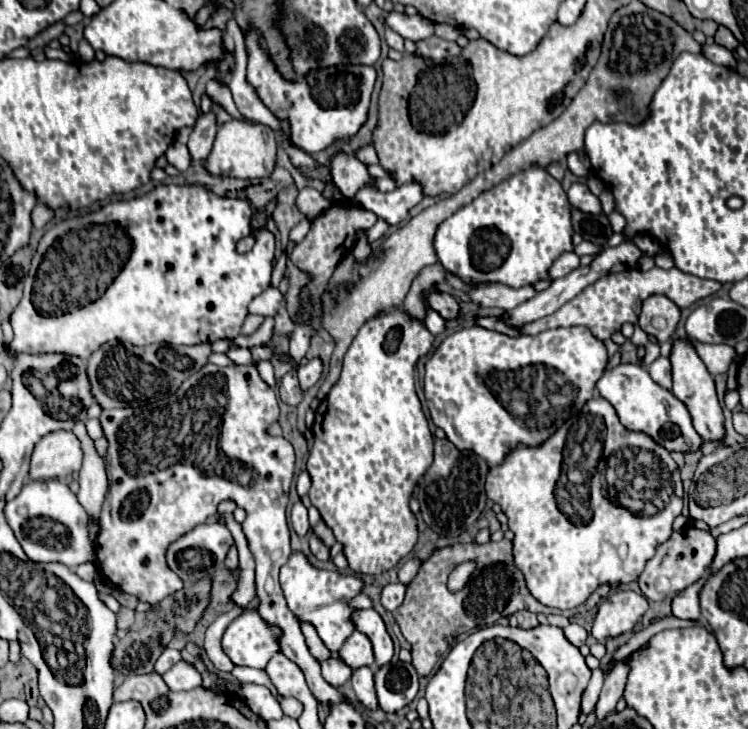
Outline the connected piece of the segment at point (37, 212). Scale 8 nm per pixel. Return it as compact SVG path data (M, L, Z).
M37 204L35 210L33 210L33 226L35 228L43 228L53 216L55 216L53 208L49 208L47 204Z

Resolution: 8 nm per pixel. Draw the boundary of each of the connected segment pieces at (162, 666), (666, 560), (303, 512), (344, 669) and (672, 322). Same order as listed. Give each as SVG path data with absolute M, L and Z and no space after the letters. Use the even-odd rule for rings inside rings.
M165 648L163 652L161 652L161 656L157 658L157 662L155 662L155 672L157 674L163 674L163 672L167 672L175 662L179 662L181 660L181 654L179 654L179 650L173 650L173 648Z
M685 526L679 532L673 532L667 542L657 548L657 554L647 562L643 574L639 576L639 588L649 600L673 598L683 592L693 582L701 580L715 558L715 538L699 528Z
M301 502L293 506L293 512L291 512L291 524L293 524L293 528L297 530L299 536L305 536L305 534L311 530L309 520L307 520L307 508L305 508Z
M329 658L329 660L321 662L320 665L323 678L327 682L331 682L331 686L335 686L335 688L343 686L353 674L353 670L343 660L337 660L337 658Z
M651 296L643 302L639 314L639 326L649 334L655 336L659 342L671 340L675 326L679 322L681 310L665 296ZM661 318L665 324L661 324Z

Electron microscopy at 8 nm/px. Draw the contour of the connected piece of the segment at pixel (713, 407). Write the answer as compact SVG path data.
M685 340L673 342L671 364L673 364L673 390L671 392L687 406L697 434L703 438L703 442L725 442L727 430L725 430L723 410L721 410L719 398L715 392L715 382L713 382L713 376L707 372L703 360L695 352L695 348Z

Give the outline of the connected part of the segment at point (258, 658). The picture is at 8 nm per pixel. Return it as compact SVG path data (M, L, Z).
M243 612L223 634L223 650L233 664L265 668L269 658L279 650L273 630L257 618L257 612Z

